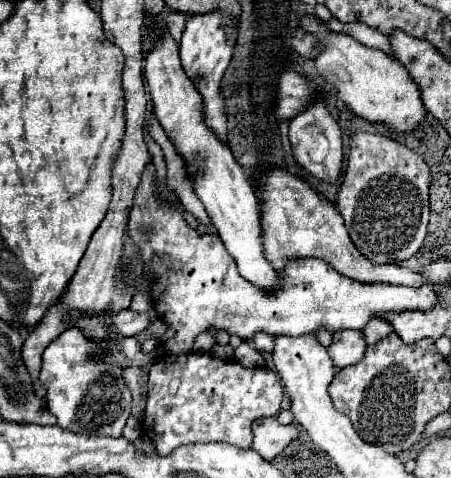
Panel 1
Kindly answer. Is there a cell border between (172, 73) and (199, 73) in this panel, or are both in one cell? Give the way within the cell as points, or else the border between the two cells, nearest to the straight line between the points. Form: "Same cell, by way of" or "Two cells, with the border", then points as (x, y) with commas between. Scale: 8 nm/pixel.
Two cells, with the border (178, 43), (183, 70), (192, 80), (194, 87), (202, 98), (204, 123), (218, 136), (218, 139), (223, 144), (229, 146)

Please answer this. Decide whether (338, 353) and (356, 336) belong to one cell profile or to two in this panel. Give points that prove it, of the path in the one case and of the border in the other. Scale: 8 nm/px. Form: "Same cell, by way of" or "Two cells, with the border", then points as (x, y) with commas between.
Same cell, by way of (347, 346)

